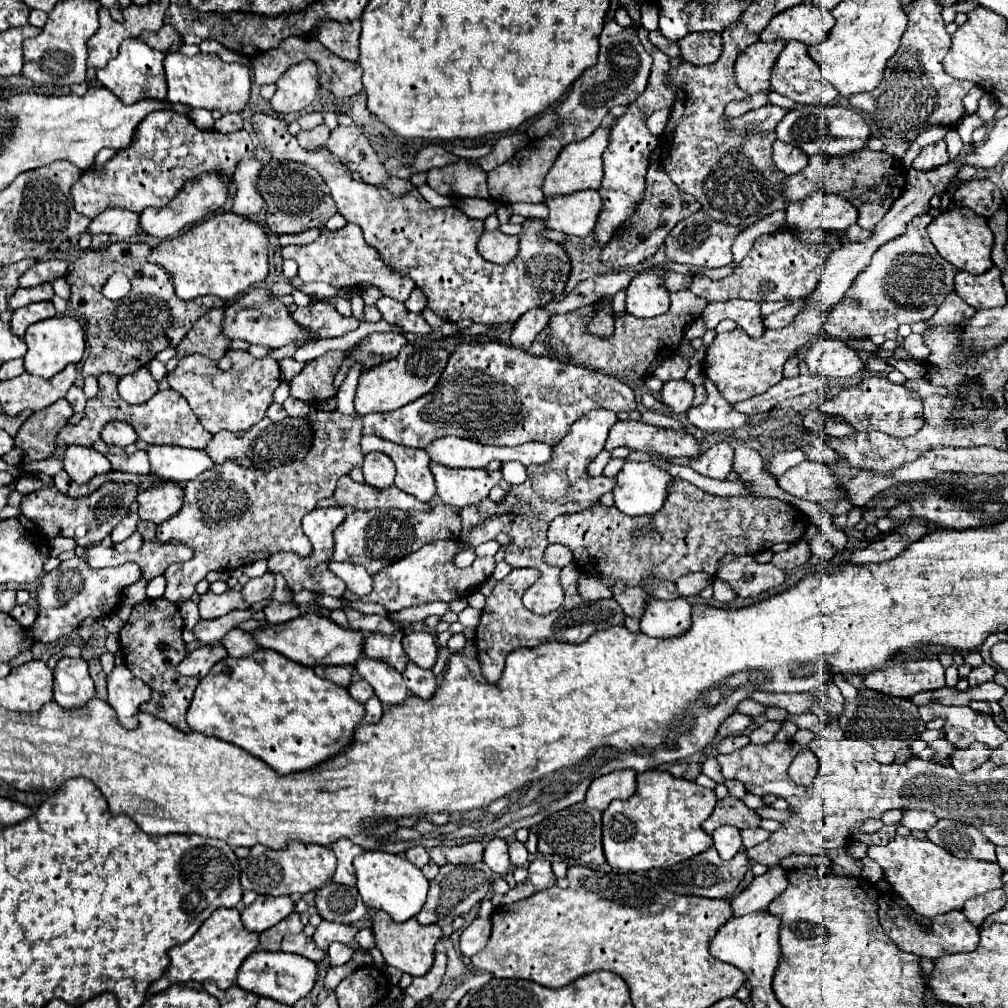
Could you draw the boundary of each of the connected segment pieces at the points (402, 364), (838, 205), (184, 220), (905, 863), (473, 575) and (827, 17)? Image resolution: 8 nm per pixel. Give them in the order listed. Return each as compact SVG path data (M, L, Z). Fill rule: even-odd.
M405 344L397 358L387 360L379 366L373 366L365 370L359 378L357 392L355 392L355 410L361 410L361 414L371 412L389 412L397 410L419 396L425 396L439 380L441 372L445 370L449 352L437 346L425 346L425 344Z
M813 192L809 198L803 198L801 202L793 202L787 206L787 226L795 228L799 232L803 230L847 230L851 224L857 222L857 208L847 202L845 198L837 194L827 194L827 192Z
M201 174L199 178L185 182L185 188L161 210L143 210L139 214L139 226L151 238L159 238L159 240L175 238L185 226L191 226L197 220L201 222L209 218L213 212L217 212L225 204L227 194L229 194L229 184L223 182L217 174Z
M895 836L885 846L871 846L867 856L873 858L885 872L885 880L893 886L897 894L921 916L933 918L949 910L961 910L969 898L985 894L995 888L1003 888L1003 870L985 860L959 860L951 856L945 848L929 842L917 840L913 836Z
M437 540L433 544L427 544L425 548L419 548L417 552L393 562L385 570L373 576L373 592L361 602L373 602L385 606L389 612L397 612L401 608L409 606L423 606L435 600L451 602L469 596L471 592L479 590L495 572L495 558L483 556L475 558L475 562L469 568L457 568L453 564L453 558L457 554L457 540Z
M803 2L773 16L767 28L761 32L761 40L801 40L813 46L819 44L831 32L831 26L833 14L829 10L813 6L813 2Z

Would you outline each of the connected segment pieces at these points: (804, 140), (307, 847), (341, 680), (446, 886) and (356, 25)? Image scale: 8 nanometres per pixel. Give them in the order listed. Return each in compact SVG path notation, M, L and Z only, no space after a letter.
M797 106L795 110L789 110L785 114L775 132L781 142L801 148L807 156L813 156L819 150L827 150L827 146L821 146L823 142L829 144L829 156L851 154L853 150L865 148L869 142L869 126L865 124L863 116L857 110L843 106Z
M291 842L285 850L253 846L251 854L243 858L239 864L241 864L241 886L245 890L269 896L291 896L291 894L307 894L311 890L319 890L329 880L333 880L337 860L329 846Z
M315 666L313 668L321 678L327 678L339 686L349 686L353 678L353 666Z
M483 862L473 864L473 866L453 866L453 864L441 866L439 874L431 880L427 902L417 914L417 920L421 924L439 924L439 922L467 914L475 904L485 900L491 882L493 882L493 872Z
M325 20L313 30L313 38L327 46L333 54L345 60L357 60L359 56L359 32L361 20L353 22L333 22Z

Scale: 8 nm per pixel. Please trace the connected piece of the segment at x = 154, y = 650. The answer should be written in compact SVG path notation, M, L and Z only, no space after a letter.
M147 598L141 604L133 606L131 618L119 632L119 642L121 642L125 666L137 678L147 682L147 686L153 690L151 700L145 702L145 706L141 706L141 710L149 712L157 718L163 718L165 722L169 722L173 728L177 728L181 732L191 732L191 728L185 722L185 714L191 704L193 692L199 684L199 678L177 674L177 666L189 654L181 634L183 634L183 618L181 618L179 608L163 598L157 598L157 600Z

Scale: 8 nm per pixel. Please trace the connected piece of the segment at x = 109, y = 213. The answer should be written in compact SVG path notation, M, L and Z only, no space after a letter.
M109 208L105 212L101 212L97 218L93 218L91 226L89 226L89 234L113 234L117 238L133 238L137 234L141 234L139 226L137 226L137 214L129 212L129 210L121 210L121 208Z

